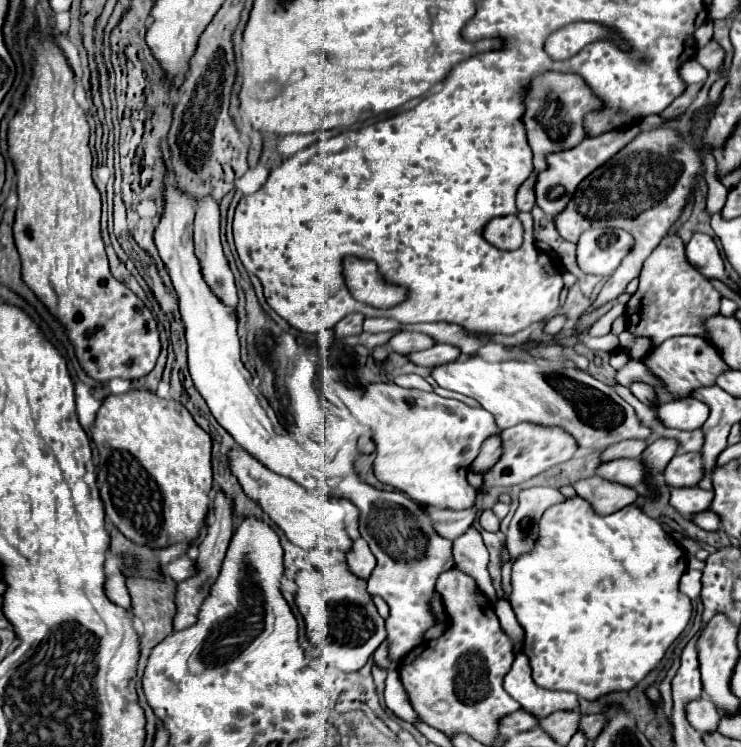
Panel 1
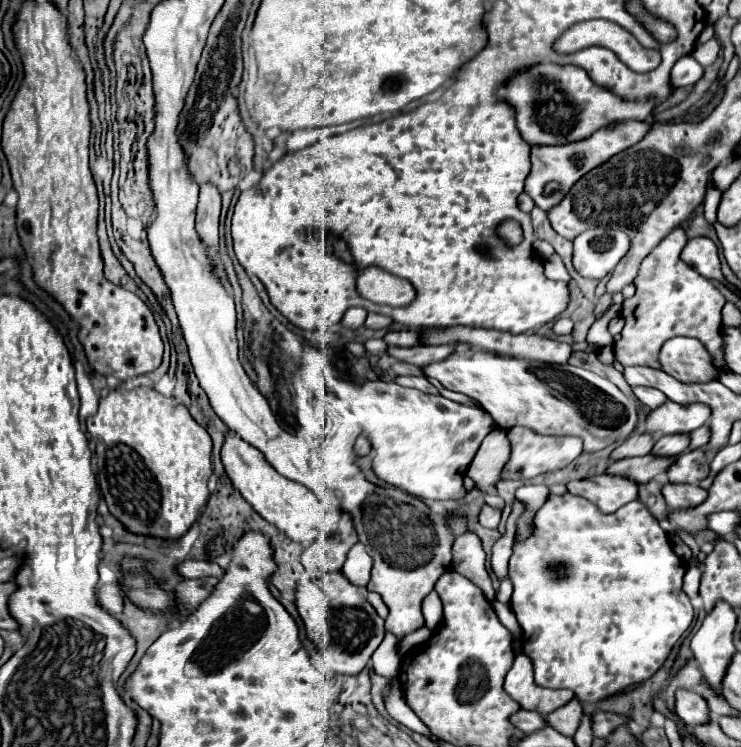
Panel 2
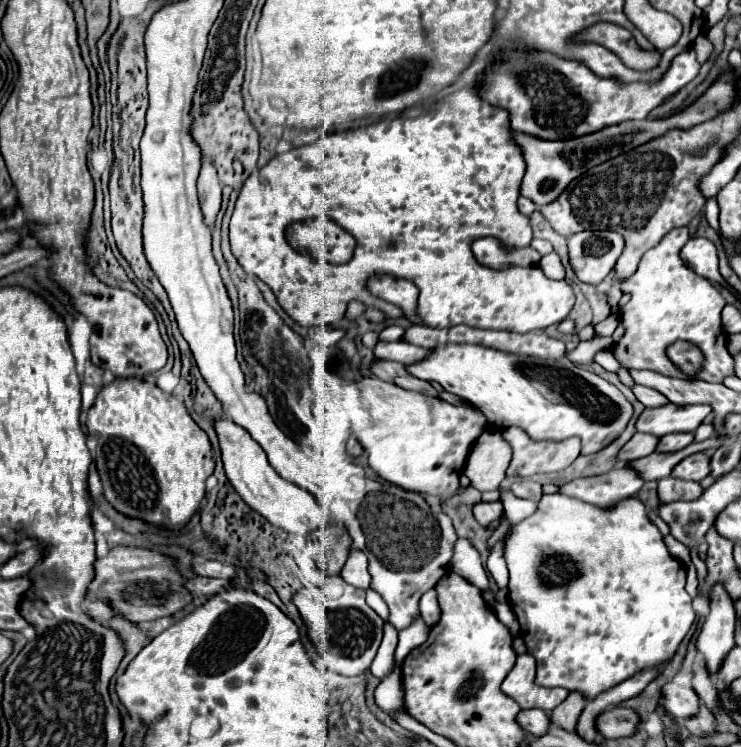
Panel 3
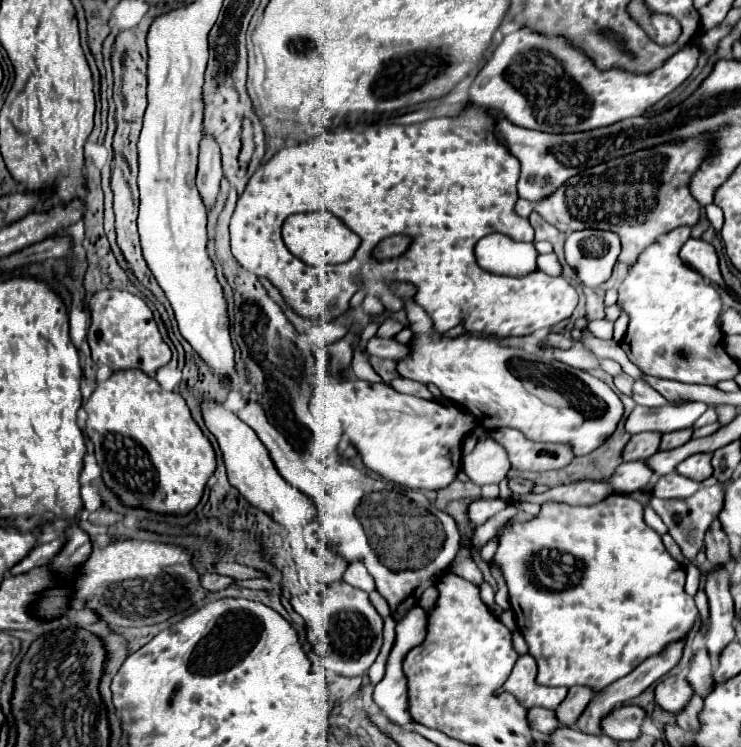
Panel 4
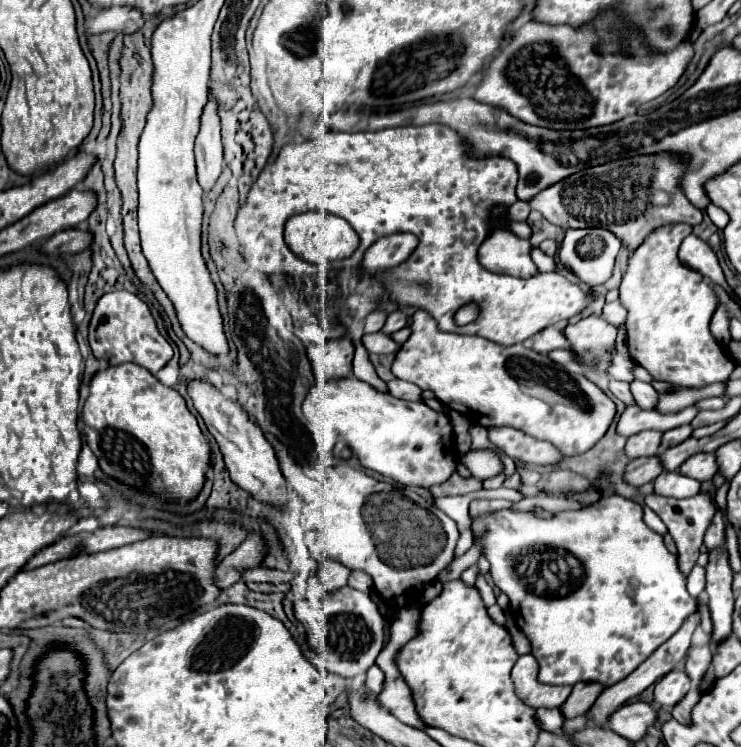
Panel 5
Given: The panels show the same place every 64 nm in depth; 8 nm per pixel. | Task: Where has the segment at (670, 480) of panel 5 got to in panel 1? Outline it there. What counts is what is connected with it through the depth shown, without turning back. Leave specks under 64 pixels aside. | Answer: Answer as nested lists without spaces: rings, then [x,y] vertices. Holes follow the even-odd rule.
[[[692,486],[692,488],[670,488],[670,504],[682,516],[708,510],[710,502],[712,502],[712,492],[706,492],[706,490],[698,488],[698,486]]]

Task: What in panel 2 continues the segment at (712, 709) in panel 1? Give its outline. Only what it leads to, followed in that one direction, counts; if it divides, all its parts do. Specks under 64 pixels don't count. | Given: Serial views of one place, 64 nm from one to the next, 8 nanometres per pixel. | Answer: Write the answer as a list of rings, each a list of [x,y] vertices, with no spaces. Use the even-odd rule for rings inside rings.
[[[678,688],[674,694],[674,712],[680,716],[684,724],[702,724],[708,720],[710,710],[706,700],[696,690]]]

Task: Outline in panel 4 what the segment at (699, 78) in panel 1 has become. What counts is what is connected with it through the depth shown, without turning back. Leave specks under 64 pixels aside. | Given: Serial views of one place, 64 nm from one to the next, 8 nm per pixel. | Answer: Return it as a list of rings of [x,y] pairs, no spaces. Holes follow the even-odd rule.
[[[522,26],[518,32],[504,38],[486,66],[478,72],[470,86],[470,100],[504,112],[512,124],[524,128],[558,134],[592,130],[644,114],[648,106],[662,100],[690,76],[698,54],[698,50],[684,48],[650,74],[634,74],[622,68],[602,72],[592,58],[570,44],[568,38],[546,36]]]

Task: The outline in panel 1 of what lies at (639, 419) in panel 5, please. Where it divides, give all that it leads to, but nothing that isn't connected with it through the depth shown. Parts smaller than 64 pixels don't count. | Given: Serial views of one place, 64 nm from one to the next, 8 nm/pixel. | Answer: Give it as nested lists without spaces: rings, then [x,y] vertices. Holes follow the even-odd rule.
[[[680,398],[672,402],[664,402],[656,410],[658,420],[666,428],[676,428],[676,430],[696,430],[708,420],[708,406],[700,400]]]

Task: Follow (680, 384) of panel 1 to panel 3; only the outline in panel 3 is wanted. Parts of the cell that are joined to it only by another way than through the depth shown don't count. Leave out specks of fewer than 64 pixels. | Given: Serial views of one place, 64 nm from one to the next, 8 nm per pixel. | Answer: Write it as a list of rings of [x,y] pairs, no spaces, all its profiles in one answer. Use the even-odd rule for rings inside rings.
[[[678,342],[678,344],[670,346],[668,356],[676,366],[682,368],[682,372],[688,372],[688,374],[696,372],[696,368],[702,366],[700,350],[694,344],[688,344],[688,342]]]

